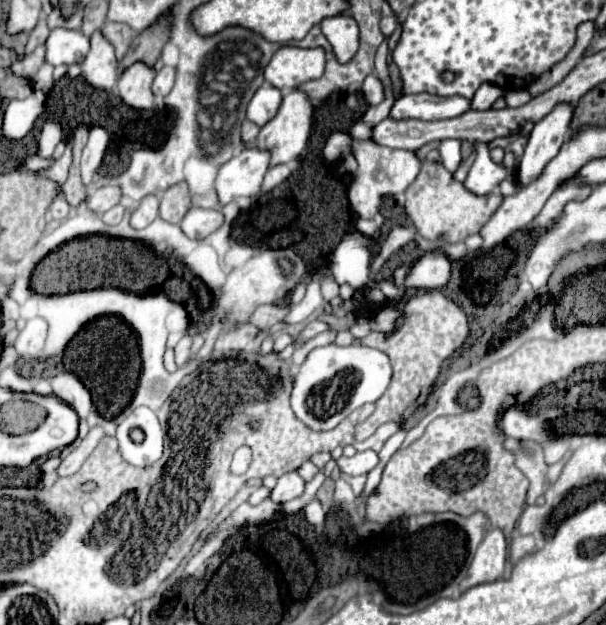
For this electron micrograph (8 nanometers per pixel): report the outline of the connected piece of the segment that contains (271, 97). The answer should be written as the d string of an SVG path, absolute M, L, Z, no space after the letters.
M264 83L252 97L252 101L248 103L248 109L246 109L246 119L250 119L252 123L256 123L258 127L266 125L278 111L280 107L280 101L282 101L282 93Z

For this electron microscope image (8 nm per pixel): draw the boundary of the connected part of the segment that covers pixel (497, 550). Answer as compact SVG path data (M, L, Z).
M490 529L480 543L466 579L462 581L460 593L476 587L478 583L494 583L504 577L506 571L506 539L500 529Z

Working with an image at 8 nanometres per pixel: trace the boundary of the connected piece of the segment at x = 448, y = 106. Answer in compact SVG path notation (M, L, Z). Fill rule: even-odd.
M430 93L402 95L394 101L390 117L392 119L420 119L420 121L440 121L466 113L470 101L464 97L438 97Z

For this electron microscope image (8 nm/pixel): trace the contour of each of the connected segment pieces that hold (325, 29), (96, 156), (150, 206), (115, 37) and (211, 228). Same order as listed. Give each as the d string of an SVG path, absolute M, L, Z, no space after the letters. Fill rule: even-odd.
M348 15L326 17L322 23L322 33L330 41L338 63L346 65L358 53L358 25Z
M92 127L90 129L90 139L84 147L80 169L82 169L82 179L88 185L92 181L92 175L102 163L102 157L108 149L108 131L104 127Z
M146 197L144 201L142 201L142 205L134 211L134 215L132 215L132 227L134 229L142 229L142 227L146 227L146 225L150 225L156 217L158 217L158 199L156 197Z
M106 23L102 33L114 45L118 59L122 59L122 55L126 55L126 51L130 49L130 39L136 37L136 33L126 23Z
M190 209L184 219L180 221L180 229L190 239L204 239L214 233L222 225L224 217L220 211L214 209Z

